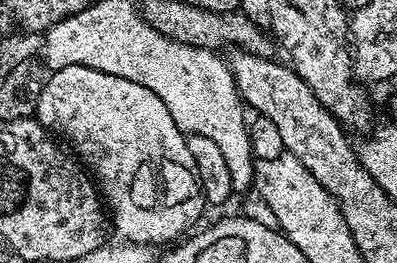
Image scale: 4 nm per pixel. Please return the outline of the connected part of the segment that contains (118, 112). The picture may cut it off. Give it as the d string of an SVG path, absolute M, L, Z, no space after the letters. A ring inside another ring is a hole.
M61 67L46 78L34 116L52 134L63 133L64 139L72 145L74 156L93 174L105 198L114 232L116 229L124 242L156 247L178 242L205 210L197 163L193 163L193 155L189 155L187 137L177 127L173 115L169 115L169 107L165 107L149 87L93 67Z

